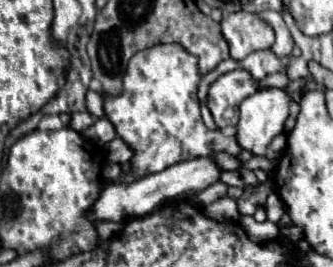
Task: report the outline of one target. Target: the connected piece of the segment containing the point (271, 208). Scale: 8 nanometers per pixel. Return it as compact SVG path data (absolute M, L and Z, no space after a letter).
M271 193L267 197L267 203L265 203L265 211L267 211L267 219L273 221L273 223L279 223L281 215L285 213L285 205L281 201L281 197L277 193Z

